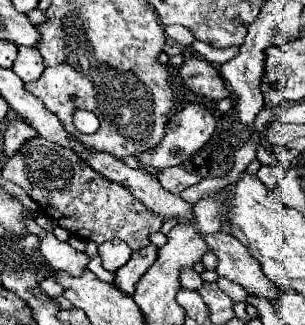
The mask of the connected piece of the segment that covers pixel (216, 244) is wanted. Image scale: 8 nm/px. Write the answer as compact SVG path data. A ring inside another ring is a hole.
M219 232L213 236L205 236L205 240L209 240L211 252L219 258L215 270L219 276L241 284L251 294L265 296L267 300L277 296L277 288L265 278L265 274L261 272L261 264L253 256L249 256L245 244L241 244L233 234Z

